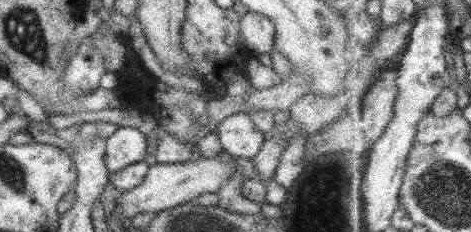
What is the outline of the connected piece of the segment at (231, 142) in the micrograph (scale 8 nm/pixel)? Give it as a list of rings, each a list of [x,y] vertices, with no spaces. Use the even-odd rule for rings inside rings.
[[[238,111],[217,124],[221,150],[237,158],[252,158],[263,143],[262,133],[246,112]]]

